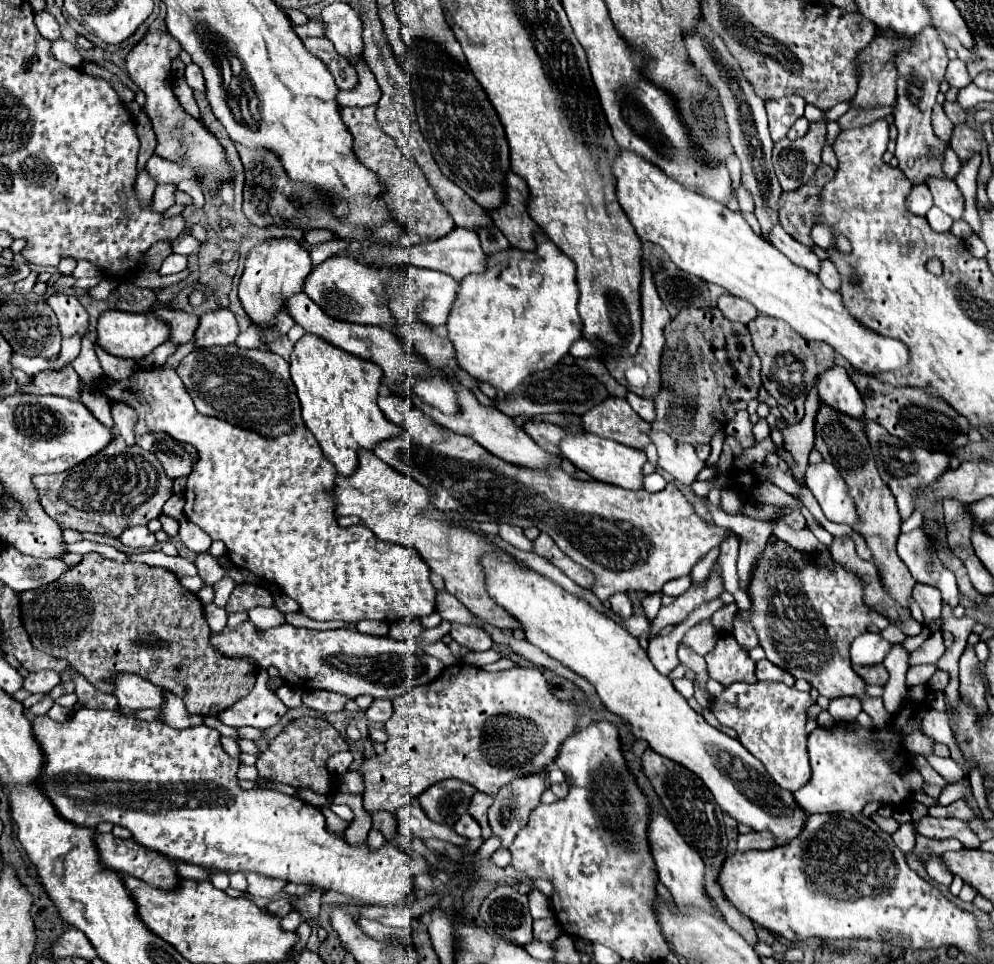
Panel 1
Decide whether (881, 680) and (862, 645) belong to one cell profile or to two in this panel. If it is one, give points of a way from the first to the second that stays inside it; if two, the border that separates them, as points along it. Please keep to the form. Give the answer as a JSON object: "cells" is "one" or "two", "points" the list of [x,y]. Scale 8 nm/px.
{"cells":"two","points":[[852,664],[858,664],[861,666],[872,666],[883,663]]}

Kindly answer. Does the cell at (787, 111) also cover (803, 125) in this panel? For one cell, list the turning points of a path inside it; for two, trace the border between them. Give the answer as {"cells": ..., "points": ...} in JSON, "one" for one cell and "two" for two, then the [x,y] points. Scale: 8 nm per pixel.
{"cells":"two","points":[[786,140],[786,135],[789,133],[791,126],[793,126],[793,124],[799,118],[803,117]]}

